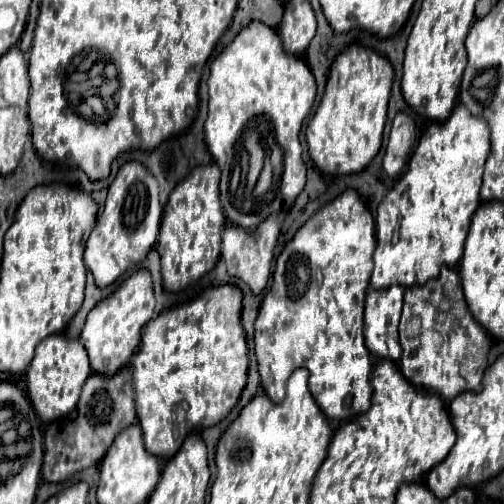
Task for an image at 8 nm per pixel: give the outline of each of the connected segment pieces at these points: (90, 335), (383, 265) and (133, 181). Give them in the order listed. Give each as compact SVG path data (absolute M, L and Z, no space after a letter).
M139 269L123 279L121 285L107 299L99 301L89 311L85 327L81 331L81 341L87 349L91 369L95 373L115 373L115 369L121 369L129 363L131 355L141 343L141 329L153 317L153 307L155 297L151 287L151 273L147 269Z
M463 103L455 105L453 113L445 119L445 121L435 121L431 123L425 133L421 135L411 159L409 159L409 171L405 171L405 175L397 181L397 185L393 187L393 191L387 191L381 205L379 205L379 213L377 213L377 249L375 249L375 255L373 255L373 275L371 275L371 287L373 289L383 289L383 287L391 287L391 285L423 285L423 281L429 281L431 277L435 277L435 273L439 273L439 269L443 265L447 267L455 267L463 255L463 245L465 245L465 237L467 237L467 231L469 231L469 221L475 213L475 209L479 207L479 191L481 191L481 179L483 179L483 165L489 157L489 129L487 129L487 121L483 117L473 117L467 107Z
M129 161L121 165L117 177L109 185L105 209L91 231L83 253L85 265L91 269L99 287L115 283L127 269L147 257L147 253L155 247L159 235L161 213L163 205L159 203L155 177L151 177L151 173L139 161Z

